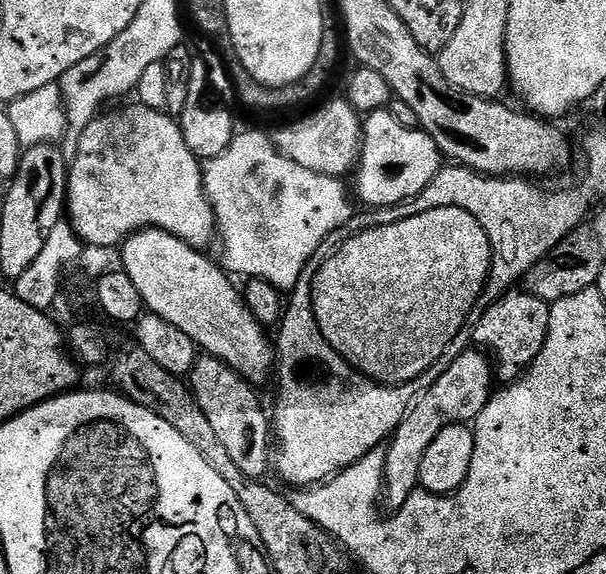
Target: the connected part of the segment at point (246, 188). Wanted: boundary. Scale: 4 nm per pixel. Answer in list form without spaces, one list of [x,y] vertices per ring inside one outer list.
[[[260,130],[237,133],[226,152],[207,159],[202,169],[204,190],[214,208],[218,238],[221,243],[224,241],[223,269],[232,276],[241,274],[244,280],[260,278],[263,282],[274,284],[281,292],[294,290],[319,245],[335,229],[342,228],[354,210],[353,195],[349,187],[347,190],[343,186],[345,183],[341,179],[310,172],[310,168],[294,164],[294,160],[282,156],[275,141]]]

